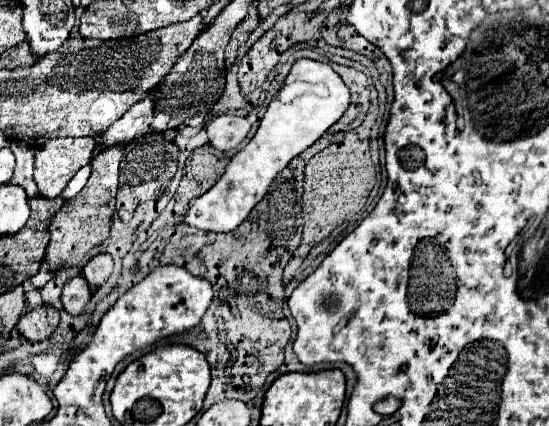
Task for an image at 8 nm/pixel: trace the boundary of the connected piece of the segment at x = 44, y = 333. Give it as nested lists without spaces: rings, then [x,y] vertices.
[[[39,305],[19,319],[17,329],[27,341],[43,341],[51,337],[57,325],[59,325],[59,311],[51,305]]]

